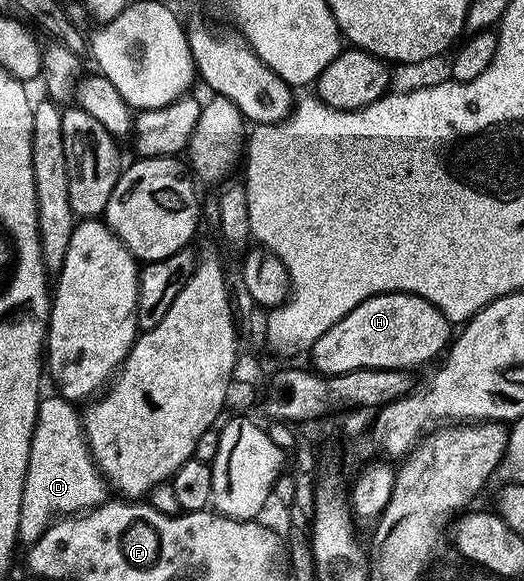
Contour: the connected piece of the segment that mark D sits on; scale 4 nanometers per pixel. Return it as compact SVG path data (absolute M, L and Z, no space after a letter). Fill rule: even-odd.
M58 395L44 396L39 403L34 437L30 441L29 463L21 493L21 510L18 516L18 535L22 544L30 545L41 537L55 518L75 515L104 504L109 497L106 482L91 457L83 435L82 418L76 406Z

